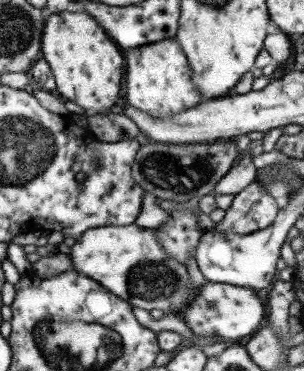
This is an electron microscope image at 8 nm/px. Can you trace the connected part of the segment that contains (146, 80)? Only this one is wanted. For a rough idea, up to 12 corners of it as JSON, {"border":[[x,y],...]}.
{"border":[[179,43],[123,52],[125,101],[165,118],[203,101]]}

